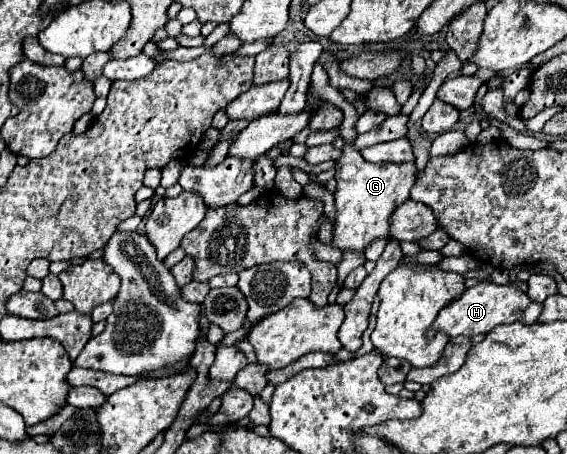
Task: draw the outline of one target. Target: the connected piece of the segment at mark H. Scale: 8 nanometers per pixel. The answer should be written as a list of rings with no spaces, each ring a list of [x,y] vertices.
[[[479,283],[471,289],[465,289],[465,293],[455,299],[451,305],[447,305],[439,317],[435,319],[435,327],[445,331],[451,339],[465,335],[465,337],[475,337],[479,333],[489,333],[491,329],[495,329],[497,325],[503,323],[515,323],[521,321],[525,325],[533,325],[537,321],[537,317],[541,315],[543,305],[531,301],[517,285],[507,283],[507,285],[495,285],[495,283]]]

